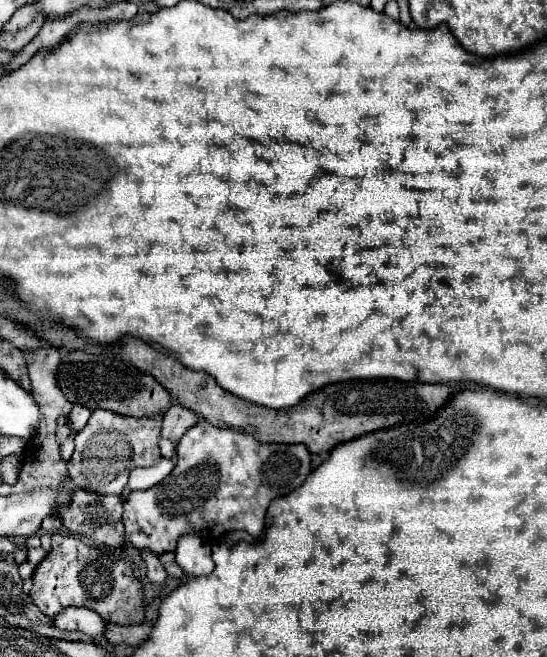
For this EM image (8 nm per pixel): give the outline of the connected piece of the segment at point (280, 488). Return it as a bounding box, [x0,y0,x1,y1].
[123,421,313,555]

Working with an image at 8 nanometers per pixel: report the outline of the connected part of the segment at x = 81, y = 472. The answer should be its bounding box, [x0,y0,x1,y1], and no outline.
[69,409,161,495]

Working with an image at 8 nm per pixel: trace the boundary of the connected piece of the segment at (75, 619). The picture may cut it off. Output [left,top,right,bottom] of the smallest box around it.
[55,607,105,639]

